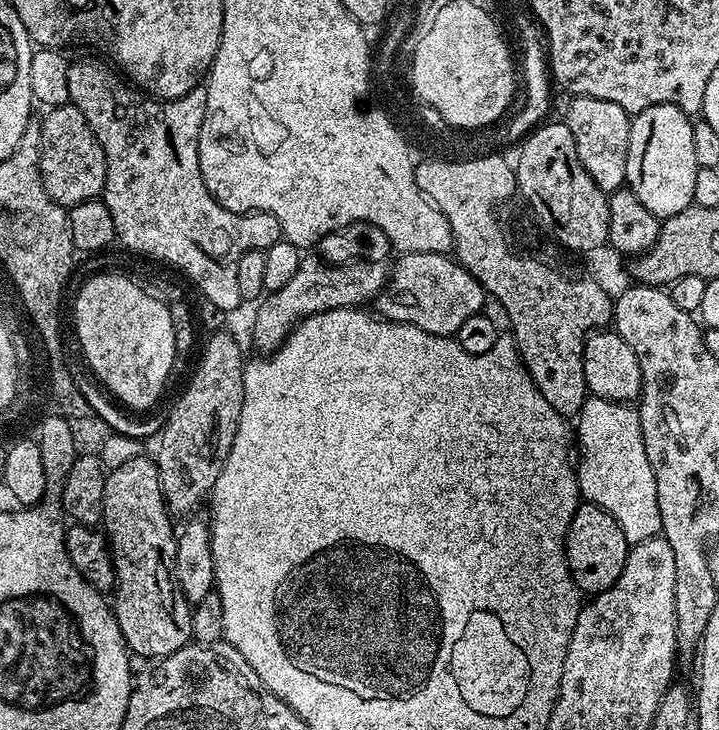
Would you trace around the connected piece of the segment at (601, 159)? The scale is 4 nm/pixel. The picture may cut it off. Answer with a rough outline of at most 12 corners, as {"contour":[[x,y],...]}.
{"contour":[[572,96],[566,123],[605,194],[626,184],[630,114]]}

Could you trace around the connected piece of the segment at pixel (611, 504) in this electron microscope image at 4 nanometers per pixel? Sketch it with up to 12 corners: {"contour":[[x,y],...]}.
{"contour":[[580,406],[580,495],[629,545],[661,535],[635,407]]}

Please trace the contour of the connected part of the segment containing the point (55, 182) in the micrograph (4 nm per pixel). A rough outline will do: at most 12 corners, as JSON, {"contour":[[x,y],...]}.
{"contour":[[69,102],[40,129],[40,181],[71,206],[103,193],[104,151]]}

